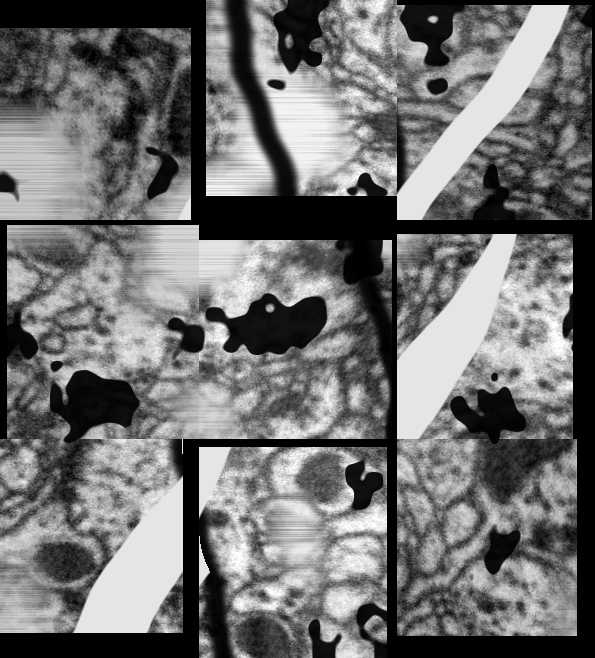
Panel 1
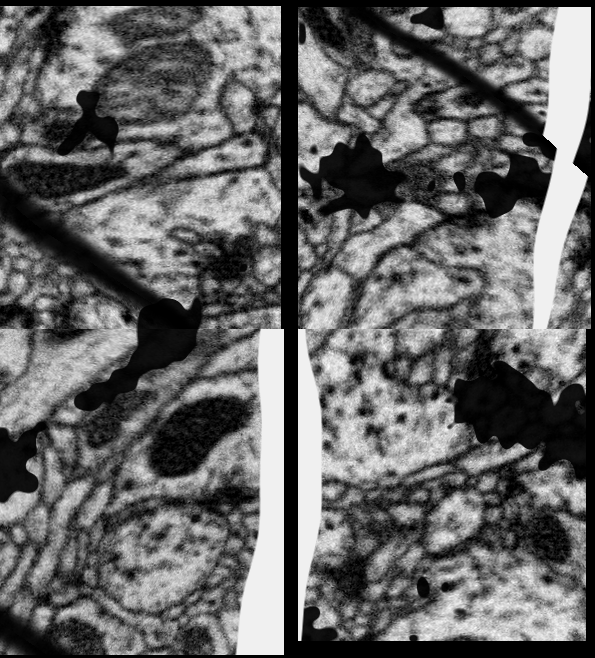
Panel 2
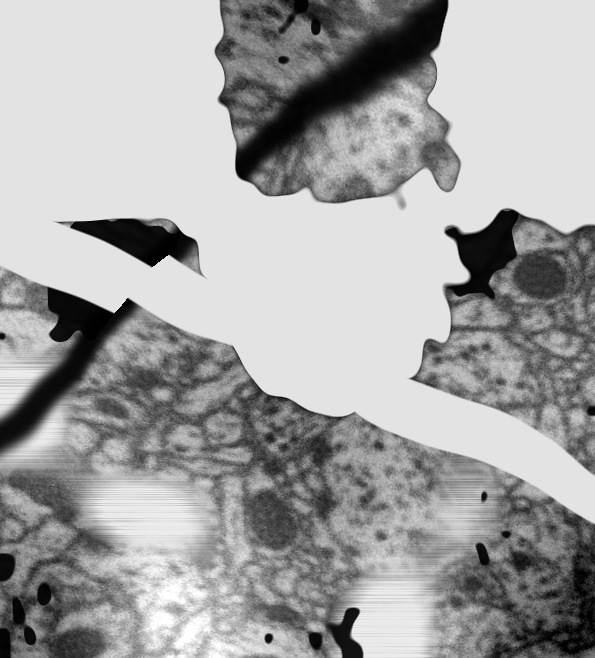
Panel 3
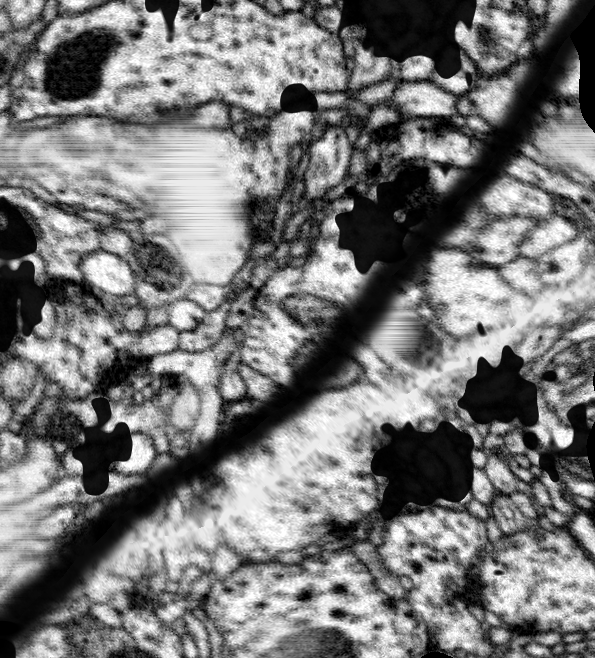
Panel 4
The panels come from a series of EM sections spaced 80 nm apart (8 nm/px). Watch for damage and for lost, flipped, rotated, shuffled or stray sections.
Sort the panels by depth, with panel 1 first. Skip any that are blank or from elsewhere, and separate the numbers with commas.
1, 3, 2, 4

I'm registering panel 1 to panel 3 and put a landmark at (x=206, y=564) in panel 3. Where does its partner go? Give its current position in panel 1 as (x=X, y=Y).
(x=114, y=164)

